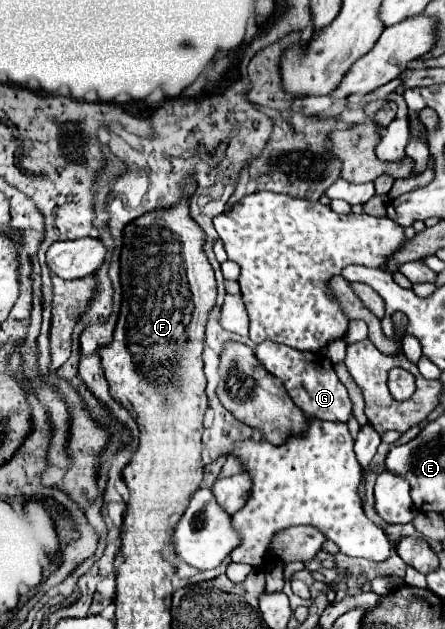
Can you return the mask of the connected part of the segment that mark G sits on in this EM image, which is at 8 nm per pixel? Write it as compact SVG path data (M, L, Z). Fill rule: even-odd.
M275 341L259 343L255 349L255 355L271 375L275 375L277 379L281 379L285 383L287 393L291 395L295 405L303 409L303 413L307 417L333 421L333 423L347 423L349 417L353 415L353 403L351 403L343 383L337 379L333 365L327 357L321 357L317 353L297 351L293 347L279 345Z

